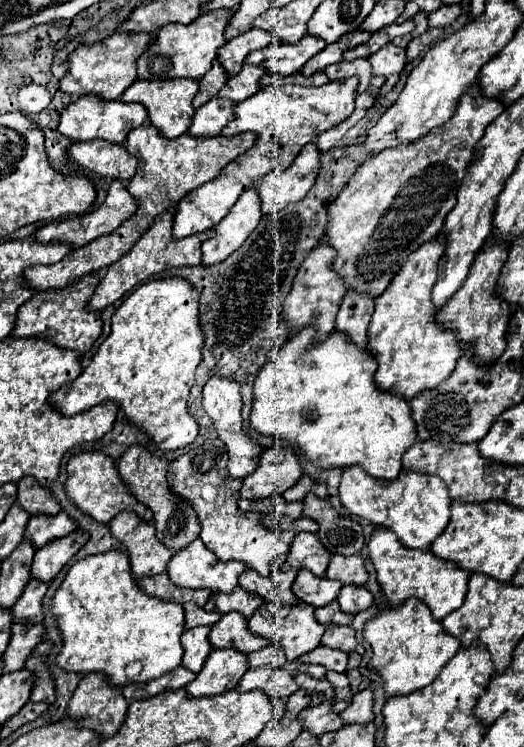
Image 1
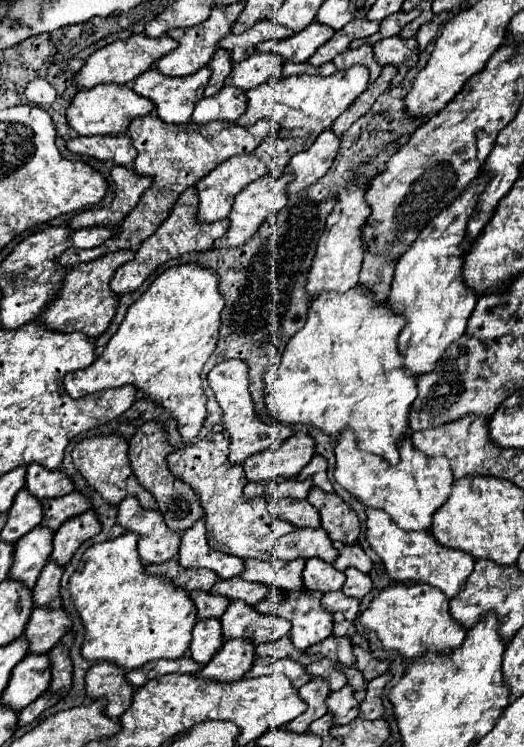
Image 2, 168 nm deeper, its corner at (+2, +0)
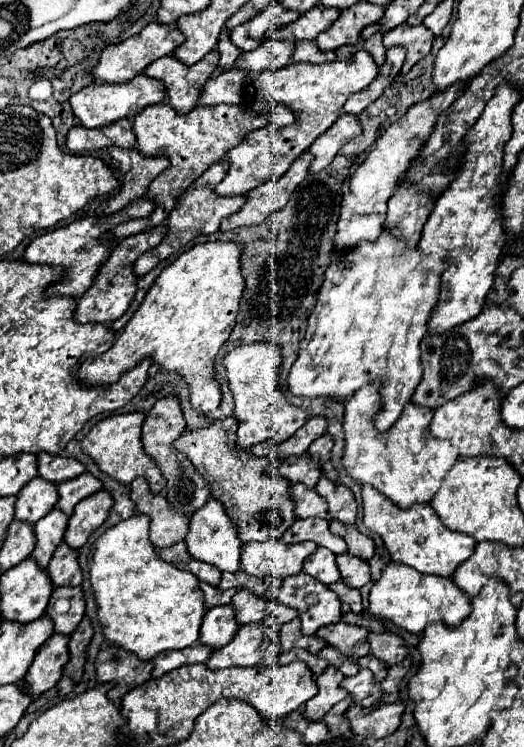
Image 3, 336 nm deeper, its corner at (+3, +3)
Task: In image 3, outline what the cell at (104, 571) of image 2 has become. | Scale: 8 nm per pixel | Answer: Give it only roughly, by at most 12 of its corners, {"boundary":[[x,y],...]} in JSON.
{"boundary":[[134,515],[94,541],[104,641],[152,659],[198,641],[198,579]]}

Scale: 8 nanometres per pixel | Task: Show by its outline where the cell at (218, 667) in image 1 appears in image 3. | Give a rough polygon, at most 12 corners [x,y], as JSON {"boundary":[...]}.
{"boundary":[[242,625],[206,667],[258,665],[278,655],[278,631]]}

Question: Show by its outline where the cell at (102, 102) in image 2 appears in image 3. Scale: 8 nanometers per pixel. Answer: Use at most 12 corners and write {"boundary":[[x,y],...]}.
{"boundary":[[136,75],[90,83],[70,97],[80,125],[98,129],[164,101],[162,83]]}

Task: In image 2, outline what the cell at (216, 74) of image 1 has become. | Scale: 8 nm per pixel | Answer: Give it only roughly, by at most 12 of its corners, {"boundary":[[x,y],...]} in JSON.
{"boundary":[[217,48],[209,62],[211,80],[205,96],[223,88],[229,76],[231,52]]}

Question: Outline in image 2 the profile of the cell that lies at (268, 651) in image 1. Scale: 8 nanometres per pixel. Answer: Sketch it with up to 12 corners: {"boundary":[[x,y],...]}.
{"boundary":[[289,634],[255,648],[257,656],[289,658],[303,664],[319,660],[291,644]]}

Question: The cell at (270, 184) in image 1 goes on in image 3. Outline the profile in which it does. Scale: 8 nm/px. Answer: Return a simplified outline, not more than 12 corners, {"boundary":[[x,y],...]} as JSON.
{"boundary":[[340,115],[308,149],[308,173],[332,163],[336,153],[362,133],[358,117]]}

